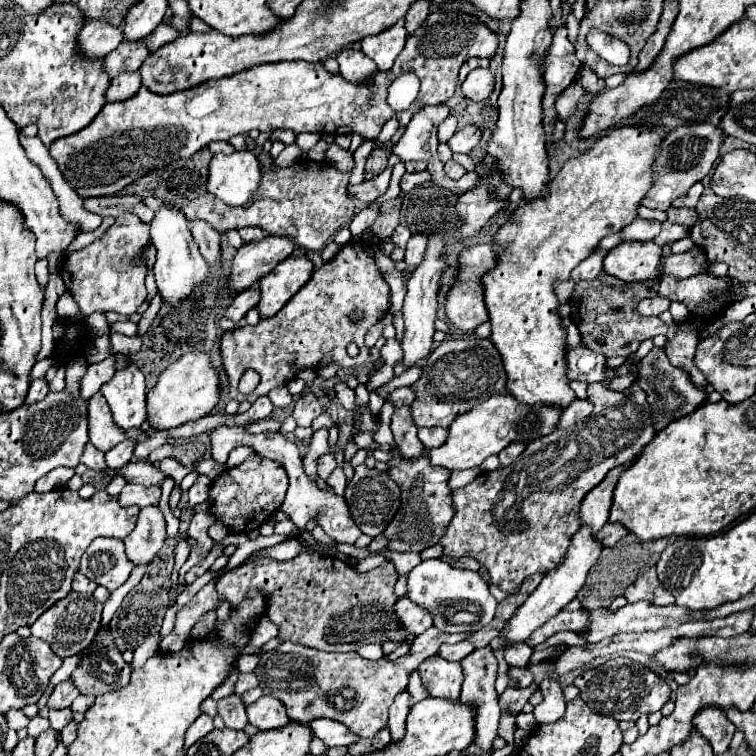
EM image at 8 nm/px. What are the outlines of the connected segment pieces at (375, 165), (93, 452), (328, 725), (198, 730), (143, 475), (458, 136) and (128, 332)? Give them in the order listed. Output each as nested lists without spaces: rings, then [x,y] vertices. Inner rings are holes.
[[[377,147],[369,159],[367,159],[367,171],[373,171],[373,173],[381,173],[383,169],[387,167],[387,151],[383,147]]]
[[[87,445],[85,447],[85,453],[83,453],[83,457],[81,457],[81,463],[85,463],[89,469],[93,469],[93,471],[105,471],[107,469],[107,465],[105,465],[105,455],[99,451],[99,449],[95,449],[93,445]]]
[[[317,719],[309,723],[313,733],[325,743],[325,747],[349,747],[359,741],[359,737],[345,725],[331,719]]]
[[[201,715],[189,729],[187,729],[187,735],[185,735],[185,747],[191,747],[195,741],[199,741],[201,737],[205,737],[207,733],[211,733],[215,727],[213,727],[213,717],[209,715]]]
[[[137,461],[137,463],[129,463],[123,469],[115,471],[115,469],[107,469],[105,473],[109,475],[123,475],[129,483],[141,483],[145,487],[161,487],[165,481],[165,473],[161,473],[155,465],[151,465],[149,461]]]
[[[467,125],[449,139],[449,147],[453,153],[469,153],[481,141],[481,135],[483,135],[481,127]]]
[[[130,320],[118,321],[110,329],[111,333],[118,332],[128,337],[137,336],[137,324]]]

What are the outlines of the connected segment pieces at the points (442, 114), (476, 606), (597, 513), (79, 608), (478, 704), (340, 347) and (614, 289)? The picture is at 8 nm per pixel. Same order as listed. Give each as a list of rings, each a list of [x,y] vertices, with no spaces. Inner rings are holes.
[[[433,105],[433,107],[423,107],[419,113],[413,115],[413,119],[409,121],[403,137],[391,147],[391,151],[401,159],[401,161],[427,161],[431,167],[435,167],[433,171],[429,171],[435,179],[435,185],[441,185],[441,187],[447,187],[449,191],[453,191],[455,195],[461,195],[469,189],[475,189],[479,181],[479,175],[477,173],[469,173],[463,177],[463,185],[457,185],[455,181],[451,181],[449,177],[445,177],[443,173],[443,163],[439,161],[439,155],[437,155],[437,127],[439,123],[449,115],[449,107],[447,105]]]
[[[429,559],[429,561],[423,561],[421,565],[417,565],[417,567],[409,573],[409,583],[407,583],[407,587],[409,587],[407,597],[409,597],[411,601],[427,607],[431,613],[437,613],[439,607],[448,605],[450,610],[446,616],[443,615],[446,620],[448,620],[448,618],[451,619],[456,612],[460,610],[467,610],[479,616],[473,625],[459,625],[457,629],[453,627],[453,633],[455,633],[455,631],[465,631],[465,633],[479,631],[479,629],[487,627],[487,625],[491,623],[491,619],[495,617],[497,601],[495,601],[495,597],[489,593],[489,587],[487,587],[487,583],[483,581],[483,577],[481,577],[479,573],[473,573],[473,571],[455,569],[455,567],[447,565],[447,563],[441,561],[441,559]]]
[[[635,459],[629,461],[629,463],[625,463],[625,465],[621,465],[621,467],[611,469],[611,471],[607,473],[605,481],[601,481],[601,485],[597,485],[597,489],[593,489],[593,491],[589,491],[589,493],[585,495],[585,499],[583,499],[583,503],[581,503],[581,511],[579,511],[581,525],[589,525],[589,527],[593,529],[593,533],[601,531],[601,527],[603,527],[603,525],[607,523],[607,519],[609,519],[609,505],[611,505],[611,501],[613,501],[613,489],[615,489],[615,485],[617,485],[617,479],[619,479],[619,475],[621,475],[625,469],[629,469],[633,463],[635,463]]]
[[[71,591],[65,599],[57,601],[51,609],[47,609],[33,625],[31,625],[31,633],[43,641],[47,641],[53,649],[53,653],[61,655],[61,657],[69,657],[69,655],[77,655],[83,649],[87,649],[87,645],[93,641],[93,637],[99,631],[99,623],[101,623],[101,609],[103,603],[95,603],[93,595],[89,593],[75,593]]]
[[[483,647],[483,649],[475,649],[471,655],[467,655],[463,661],[463,673],[465,673],[465,681],[463,681],[463,689],[461,689],[461,701],[471,703],[477,711],[477,739],[475,743],[485,749],[485,751],[493,751],[493,739],[497,737],[497,723],[501,717],[501,707],[499,707],[499,699],[495,693],[495,679],[497,679],[497,659],[493,655],[491,647]]]
[[[359,239],[359,241],[357,241],[357,247],[355,247],[353,243],[347,243],[347,245],[343,245],[343,247],[339,249],[339,253],[337,253],[337,255],[335,255],[335,257],[333,257],[333,259],[331,259],[329,263],[325,263],[323,267],[319,267],[319,269],[317,269],[317,271],[313,273],[313,277],[309,279],[309,283],[307,283],[307,285],[303,285],[303,289],[301,289],[299,293],[295,293],[295,295],[291,297],[291,301],[289,301],[289,303],[287,303],[287,305],[285,305],[285,307],[283,307],[283,309],[281,309],[281,311],[277,313],[277,315],[273,315],[273,317],[269,317],[269,319],[261,319],[261,321],[259,321],[259,323],[257,323],[255,327],[251,327],[251,325],[247,325],[247,327],[235,327],[233,331],[227,331],[227,333],[223,335],[223,339],[221,339],[221,357],[223,357],[223,365],[225,365],[225,371],[227,371],[227,375],[229,375],[229,381],[231,381],[231,387],[229,387],[229,395],[231,395],[231,399],[239,399],[239,397],[241,397],[241,399],[247,399],[247,401],[251,401],[251,403],[253,403],[253,401],[255,401],[257,397],[261,397],[261,395],[267,395],[267,393],[269,393],[271,389],[275,389],[275,387],[279,387],[279,385],[285,385],[285,383],[289,383],[289,381],[291,381],[291,379],[295,377],[295,369],[297,369],[297,367],[301,367],[301,369],[303,369],[303,367],[309,367],[309,369],[319,369],[319,367],[325,367],[325,365],[331,365],[331,363],[337,363],[339,367],[353,367],[353,365],[361,365],[361,363],[363,363],[363,361],[367,359],[367,355],[369,355],[369,349],[367,349],[367,347],[363,345],[363,337],[365,337],[365,333],[367,333],[367,329],[369,329],[371,325],[375,325],[375,323],[377,323],[379,319],[383,319],[383,315],[385,315],[387,311],[389,311],[389,285],[385,283],[385,279],[383,279],[383,275],[381,275],[381,273],[379,273],[379,269],[377,269],[377,263],[375,263],[375,249],[373,249],[371,245],[365,245],[365,241],[363,241],[363,239]],[[355,309],[359,309],[359,311],[363,311],[363,315],[365,315],[365,317],[363,317],[361,321],[357,321],[357,323],[353,323],[353,321],[349,319],[349,313],[351,313],[351,311],[355,311]],[[349,343],[355,343],[355,345],[359,347],[359,355],[357,355],[357,357],[349,357],[349,355],[347,355],[347,345],[349,345]],[[247,369],[253,369],[253,371],[257,371],[257,373],[259,373],[259,377],[261,377],[261,381],[259,381],[259,385],[257,385],[257,389],[255,389],[253,393],[249,393],[249,395],[241,395],[241,393],[239,393],[239,397],[235,397],[235,395],[237,395],[237,391],[235,391],[235,389],[237,389],[237,385],[239,385],[239,379],[241,379],[241,375],[243,375],[243,373],[245,373]]]
[[[599,273],[593,281],[579,281],[571,293],[571,319],[575,319],[581,341],[585,347],[601,353],[605,357],[615,355],[631,355],[637,351],[639,343],[655,337],[665,335],[667,325],[661,323],[657,317],[643,317],[637,313],[637,305],[645,297],[657,295],[657,281],[643,281],[643,283],[623,283],[619,289],[619,279],[609,277],[607,273]]]

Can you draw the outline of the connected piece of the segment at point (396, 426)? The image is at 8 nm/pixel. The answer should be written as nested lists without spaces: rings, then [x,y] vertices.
[[[399,407],[391,419],[391,431],[395,435],[395,449],[403,459],[419,459],[427,449],[417,439],[417,427],[413,427],[409,407]]]

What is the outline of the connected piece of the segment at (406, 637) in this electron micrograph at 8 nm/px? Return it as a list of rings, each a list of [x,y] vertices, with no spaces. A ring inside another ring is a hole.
[[[303,551],[291,561],[261,557],[231,571],[233,573],[227,573],[217,581],[217,591],[233,605],[239,605],[243,601],[243,595],[251,587],[263,589],[269,597],[267,617],[279,627],[281,641],[301,643],[305,647],[313,647],[319,651],[357,651],[361,645],[369,645],[369,643],[377,643],[377,645],[383,645],[387,641],[413,643],[415,639],[411,633],[405,633],[405,629],[401,629],[401,621],[397,621],[397,615],[393,613],[393,605],[397,603],[393,587],[399,579],[393,563],[385,563],[367,573],[359,573],[355,567],[351,567],[349,561],[339,561],[335,557],[323,557],[319,553]]]

